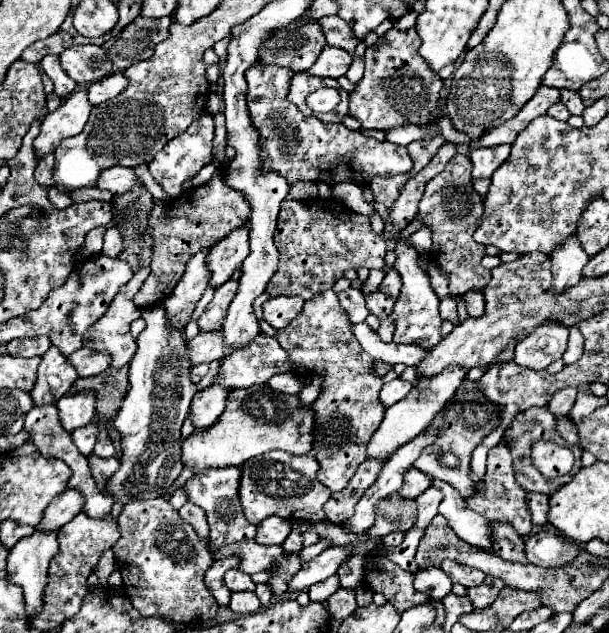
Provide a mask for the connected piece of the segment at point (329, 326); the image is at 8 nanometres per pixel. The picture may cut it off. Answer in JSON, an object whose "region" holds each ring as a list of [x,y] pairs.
{"region":[[[334,290],[318,292],[310,300],[306,300],[302,312],[286,328],[276,332],[276,340],[288,352],[290,364],[292,364],[292,368],[296,368],[294,374],[300,380],[304,380],[304,382],[310,382],[314,378],[322,380],[320,396],[312,404],[312,412],[314,412],[312,456],[316,458],[316,462],[320,466],[318,480],[332,492],[338,492],[348,486],[356,468],[366,460],[366,444],[370,442],[374,430],[378,430],[378,426],[382,422],[382,414],[386,410],[382,406],[382,402],[378,400],[378,392],[384,382],[382,382],[382,378],[378,378],[378,374],[374,374],[376,360],[370,358],[370,354],[366,354],[362,350],[362,346],[358,344],[358,340],[354,338],[348,314],[340,308],[340,302],[338,302],[338,296]]]}

